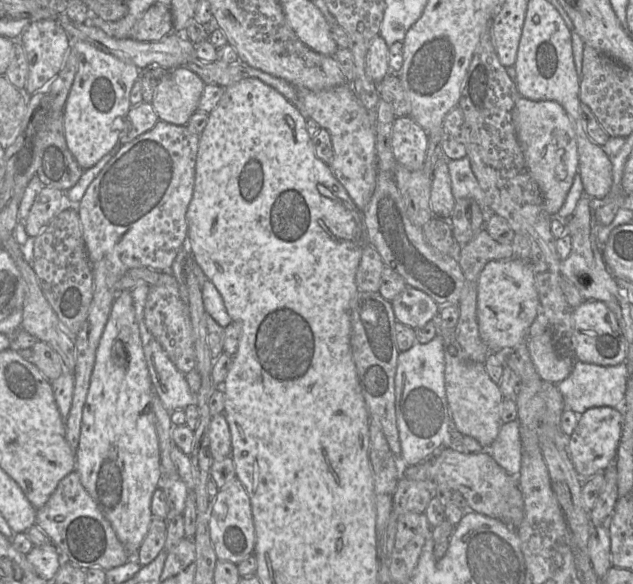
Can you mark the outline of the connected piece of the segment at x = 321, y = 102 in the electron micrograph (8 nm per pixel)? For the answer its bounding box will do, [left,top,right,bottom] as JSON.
[296,82,379,212]

